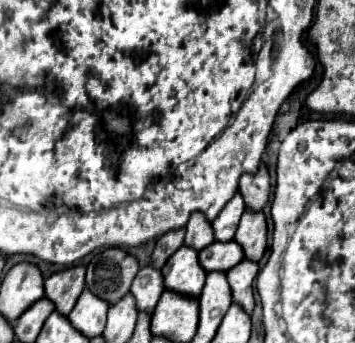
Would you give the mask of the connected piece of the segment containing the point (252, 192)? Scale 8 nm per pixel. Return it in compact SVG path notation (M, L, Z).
M260 162L258 172L242 174L240 192L242 192L248 208L262 210L262 206L268 200L268 192L270 192L270 176L268 176L268 170L266 170L264 162Z

